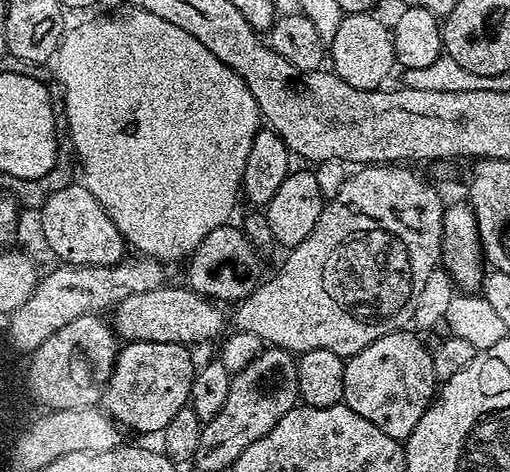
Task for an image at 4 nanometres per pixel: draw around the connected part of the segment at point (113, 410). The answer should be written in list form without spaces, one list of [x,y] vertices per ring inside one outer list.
[[[124,343],[119,348],[116,363],[112,366],[112,376],[104,388],[102,407],[113,423],[121,428],[141,431],[148,435],[151,431],[160,433],[170,424],[179,410],[189,406],[188,395],[192,391],[192,377],[196,374],[197,364],[192,364],[192,355],[182,343]]]

